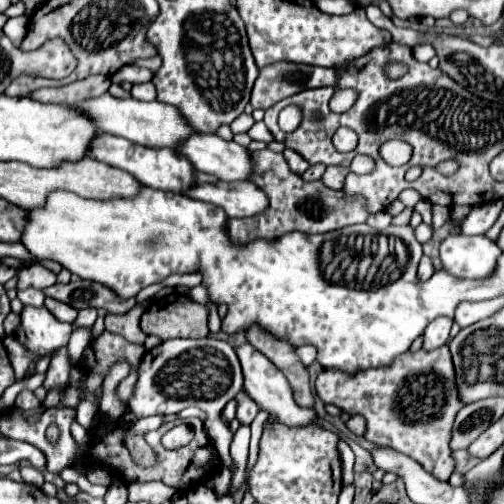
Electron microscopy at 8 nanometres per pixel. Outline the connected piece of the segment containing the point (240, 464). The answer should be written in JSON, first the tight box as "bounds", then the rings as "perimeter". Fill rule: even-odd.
{"bounds":[229,424,249,494],"perimeter":[[[241,424],[233,436],[233,442],[231,442],[231,456],[235,462],[235,470],[233,470],[233,482],[231,482],[229,494],[233,494],[245,480],[245,466],[247,466],[247,452],[249,452],[247,436],[249,436],[249,426]]]}

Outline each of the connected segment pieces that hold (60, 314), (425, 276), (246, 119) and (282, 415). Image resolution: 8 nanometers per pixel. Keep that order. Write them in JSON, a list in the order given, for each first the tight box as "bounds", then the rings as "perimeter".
[{"bounds":[45,298,77,322],"perimeter":[[[47,298],[47,300],[45,300],[45,308],[47,308],[49,312],[53,312],[53,316],[55,316],[57,320],[61,320],[61,322],[75,322],[75,318],[77,318],[77,310],[75,310],[75,308],[71,308],[69,304],[57,302],[57,300],[53,300],[53,298]]]},{"bounds":[419,256,435,280],"perimeter":[[[423,256],[421,258],[421,262],[419,262],[419,278],[421,280],[429,280],[431,276],[433,276],[433,272],[435,272],[435,266],[433,266],[433,262],[431,262],[431,258],[429,256]]]},{"bounds":[231,114,253,134],"perimeter":[[[241,114],[241,116],[237,116],[233,122],[231,122],[231,130],[233,130],[233,134],[237,134],[237,132],[247,132],[251,126],[253,126],[253,116],[249,116],[249,114]]]},{"bounds":[237,344,317,428],"perimeter":[[[243,344],[237,350],[237,356],[241,360],[241,368],[243,368],[243,376],[245,376],[245,392],[259,404],[261,410],[265,410],[269,416],[275,416],[279,422],[283,422],[289,428],[297,428],[297,426],[309,426],[315,424],[317,420],[317,412],[309,410],[309,408],[301,408],[295,398],[293,398],[293,388],[289,384],[289,380],[285,378],[285,374],[269,360],[265,358],[257,348],[253,348],[251,344]]]}]

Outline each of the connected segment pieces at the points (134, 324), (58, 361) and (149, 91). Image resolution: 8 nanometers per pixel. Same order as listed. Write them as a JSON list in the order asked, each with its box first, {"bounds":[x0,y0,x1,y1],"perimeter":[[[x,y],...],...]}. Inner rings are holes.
[{"bounds":[105,306,145,342],"perimeter":[[[133,306],[127,314],[117,316],[117,314],[107,314],[105,316],[105,328],[113,330],[115,334],[125,334],[131,342],[145,342],[145,334],[139,328],[139,318],[143,314],[141,306]]]},{"bounds":[43,346,71,390],"perimeter":[[[67,346],[57,348],[51,354],[51,362],[49,362],[49,370],[45,372],[45,380],[43,380],[43,388],[45,390],[57,390],[57,388],[67,388],[71,384],[69,380],[69,372],[71,372],[71,364],[69,364],[69,352]]]},{"bounds":[131,82,157,102],"perimeter":[[[147,82],[147,84],[135,84],[133,90],[131,90],[131,96],[135,100],[147,100],[147,102],[151,102],[151,100],[157,98],[157,92],[155,92],[153,82]]]}]

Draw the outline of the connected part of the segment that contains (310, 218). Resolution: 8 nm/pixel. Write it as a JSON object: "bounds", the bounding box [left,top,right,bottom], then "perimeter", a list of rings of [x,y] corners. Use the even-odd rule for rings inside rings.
{"bounds":[227,150,369,242],"perimeter":[[[261,150],[253,152],[253,162],[257,162],[257,174],[253,174],[251,182],[261,186],[265,194],[269,194],[269,210],[265,214],[257,214],[251,218],[231,218],[227,220],[227,230],[235,242],[249,242],[255,238],[279,238],[291,230],[299,230],[305,234],[319,234],[319,232],[329,232],[329,230],[339,230],[351,224],[367,222],[369,210],[365,206],[363,196],[347,196],[343,190],[333,190],[327,188],[321,180],[315,182],[305,182],[299,174],[291,172],[287,160],[283,154],[271,152],[271,150]]]}

